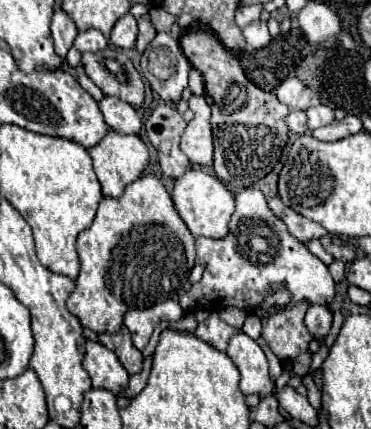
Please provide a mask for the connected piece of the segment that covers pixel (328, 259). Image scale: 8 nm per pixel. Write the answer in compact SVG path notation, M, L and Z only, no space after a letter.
M312 239L312 241L308 241L308 243L306 243L306 247L310 249L310 253L314 253L314 255L316 255L320 261L324 261L326 265L334 261L334 257L332 257L330 253L326 253L326 251L324 251L324 247L320 245L320 241L318 241L318 239Z

